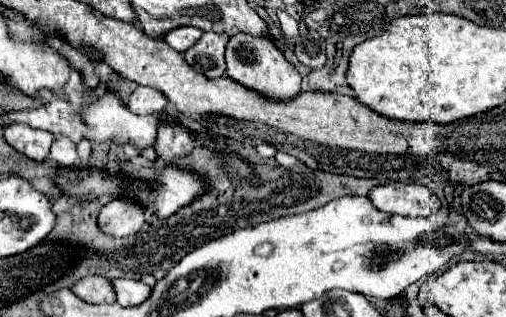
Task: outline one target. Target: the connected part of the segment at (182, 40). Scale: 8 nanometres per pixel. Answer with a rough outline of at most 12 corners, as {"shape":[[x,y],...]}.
{"shape":[[180,26],[164,34],[168,46],[186,52],[202,36],[200,28]]}

